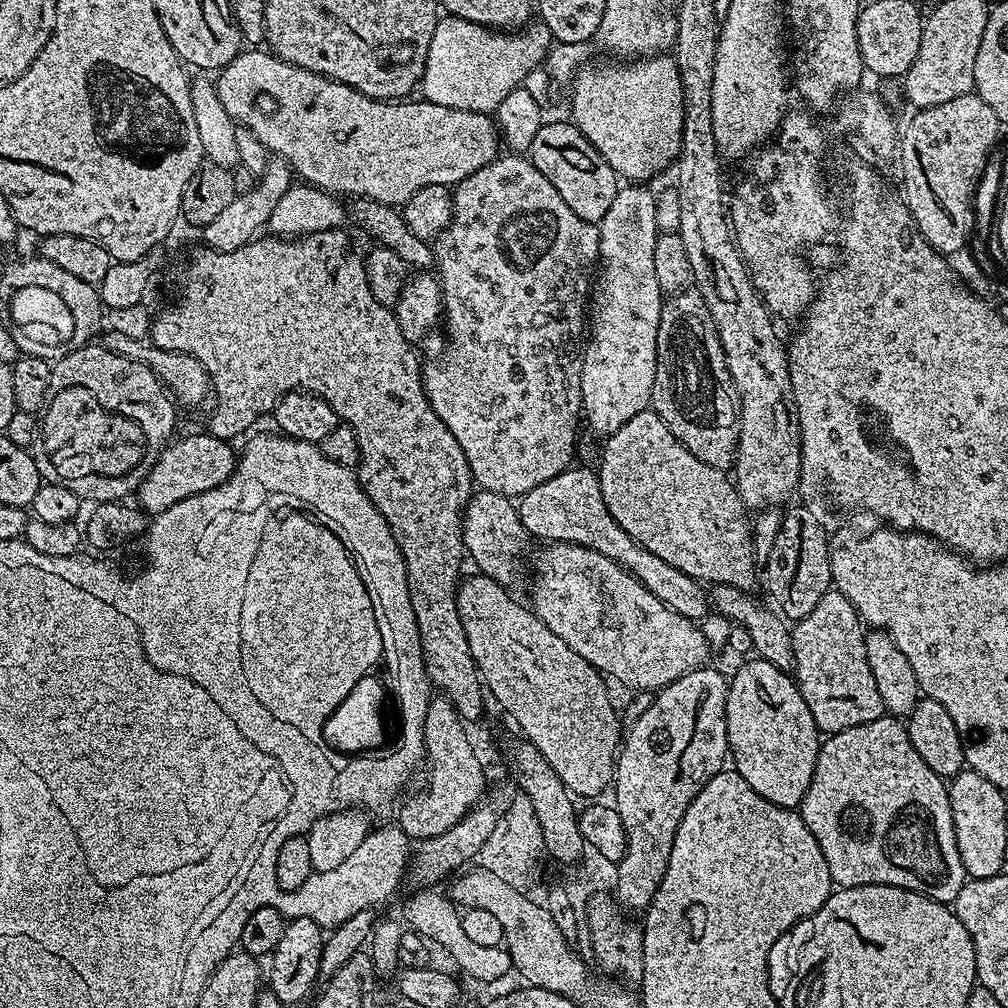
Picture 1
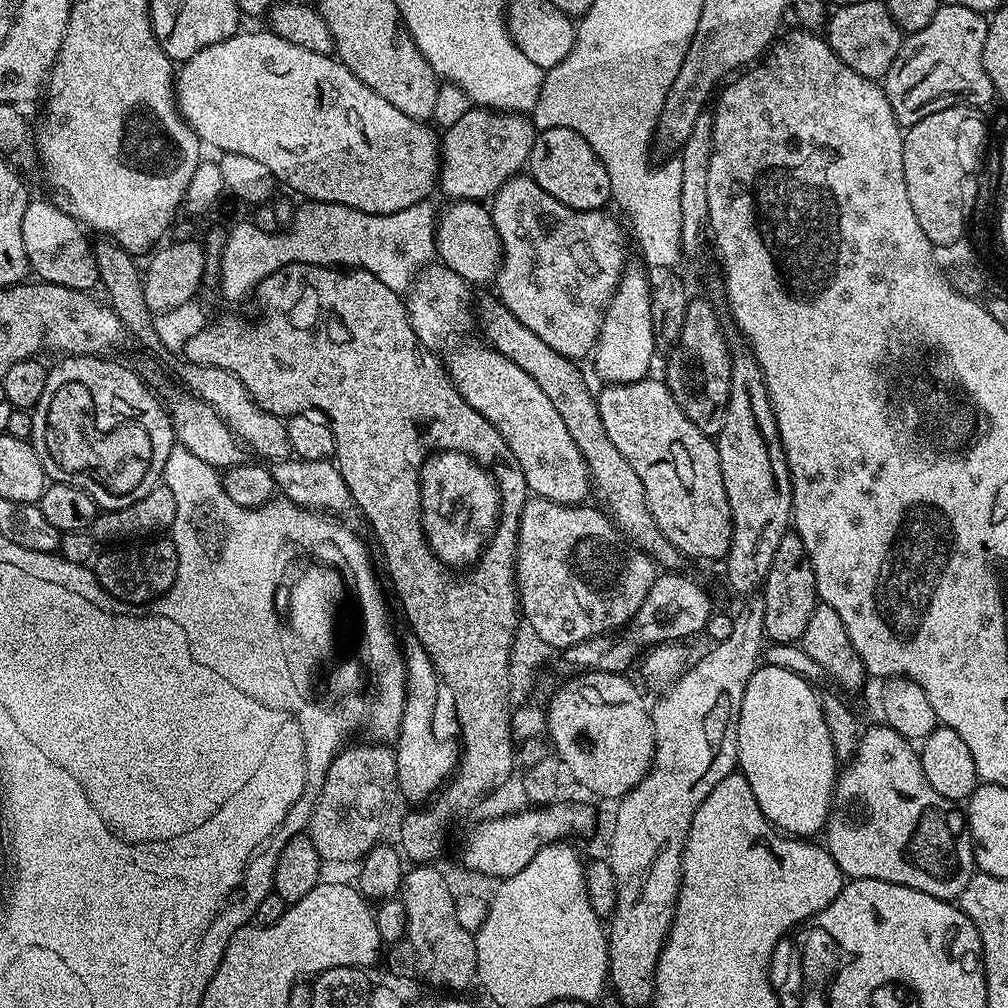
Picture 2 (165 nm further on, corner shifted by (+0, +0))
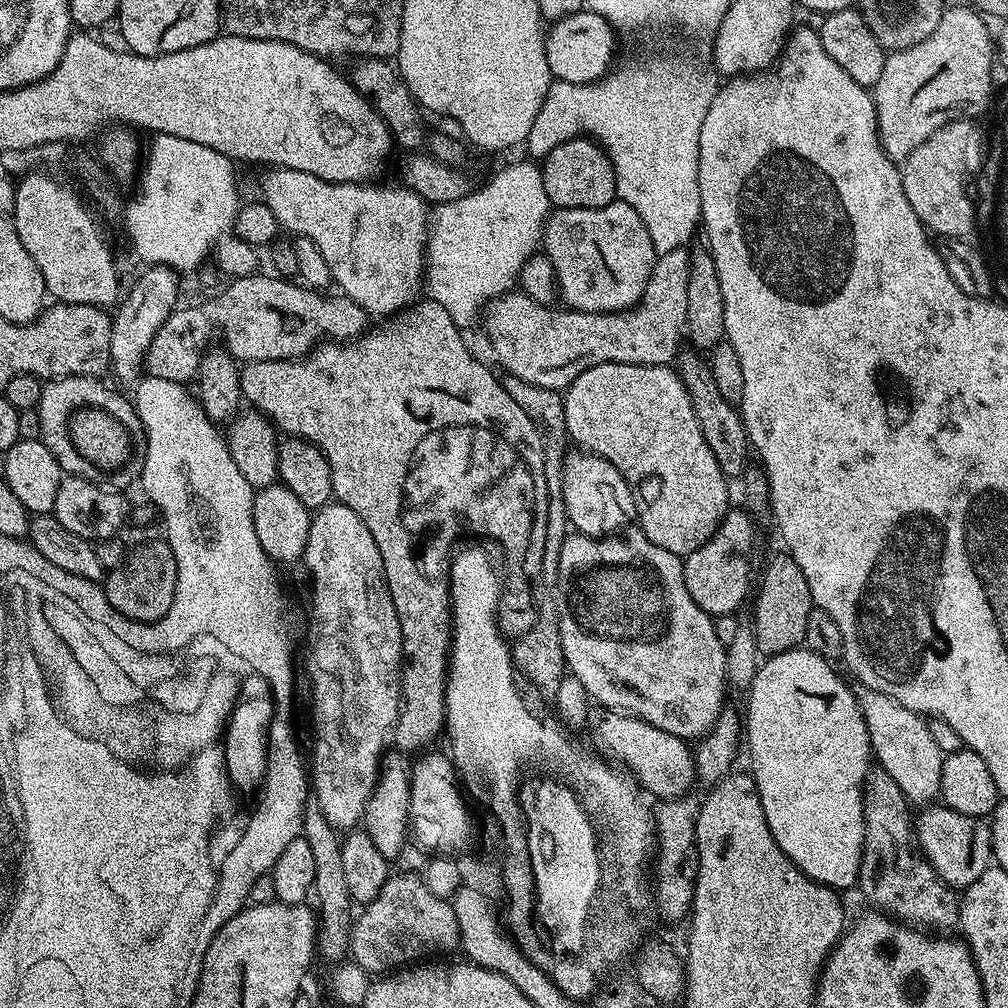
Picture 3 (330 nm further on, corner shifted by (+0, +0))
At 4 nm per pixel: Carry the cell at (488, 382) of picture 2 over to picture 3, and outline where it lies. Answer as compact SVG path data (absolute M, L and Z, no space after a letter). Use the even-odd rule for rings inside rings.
M587 450L572 451L565 455L562 474L562 496L566 498L569 525L582 536L610 536L627 529L637 515L636 500L626 478L606 458Z

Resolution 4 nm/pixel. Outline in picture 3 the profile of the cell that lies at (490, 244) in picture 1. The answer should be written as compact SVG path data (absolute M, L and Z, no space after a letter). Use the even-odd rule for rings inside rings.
M618 198L601 208L556 208L544 224L542 252L554 266L559 299L577 312L633 308L644 296L657 257L646 222Z

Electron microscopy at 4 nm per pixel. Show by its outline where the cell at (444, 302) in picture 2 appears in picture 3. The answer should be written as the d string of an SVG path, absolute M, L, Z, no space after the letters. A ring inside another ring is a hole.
M687 247L670 250L656 257L652 273L646 282L644 296L633 308L622 312L577 312L560 306L540 304L523 290L511 290L488 302L482 321L488 327L488 340L496 360L507 375L522 378L534 386L560 392L566 390L590 366L618 362L619 364L671 365L681 351L680 339L686 336L686 294L688 293L688 271L692 268Z

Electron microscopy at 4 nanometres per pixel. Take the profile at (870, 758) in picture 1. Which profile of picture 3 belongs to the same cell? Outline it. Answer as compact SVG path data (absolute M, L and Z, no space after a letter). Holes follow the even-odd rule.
M928 806L924 812L915 817L914 839L924 854L924 859L934 866L934 870L944 879L945 884L953 890L963 890L975 882L993 863L992 858L992 829L983 819L974 816L963 816L958 814L953 808L943 806Z

